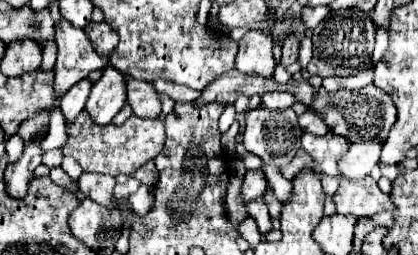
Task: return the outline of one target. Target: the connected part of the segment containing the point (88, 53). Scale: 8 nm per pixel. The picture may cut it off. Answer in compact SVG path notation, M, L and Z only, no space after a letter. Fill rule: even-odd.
M61 20L55 26L55 42L59 48L57 62L53 68L55 80L53 80L53 90L55 90L55 106L53 112L61 110L59 102L61 96L79 80L87 78L89 72L93 70L105 70L111 62L109 58L101 58L93 46L89 44L89 38L81 28L75 28L67 20Z

